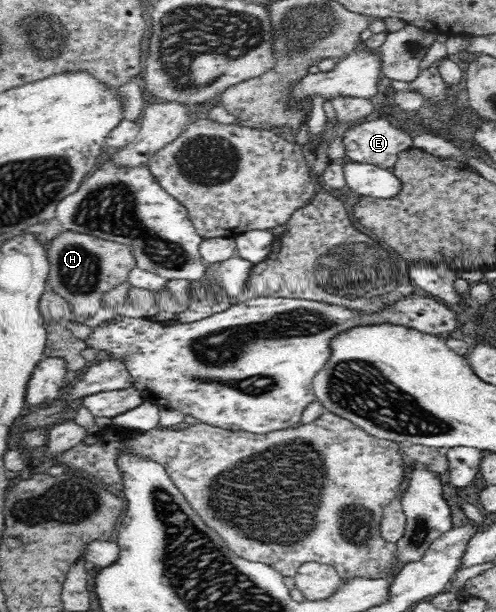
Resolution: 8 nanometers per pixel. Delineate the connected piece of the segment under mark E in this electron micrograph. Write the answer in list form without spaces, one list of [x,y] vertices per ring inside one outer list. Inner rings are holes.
[[[384,118],[352,123],[342,133],[341,141],[349,162],[375,164],[385,169],[393,169],[398,156],[414,147],[407,130],[397,129]]]

